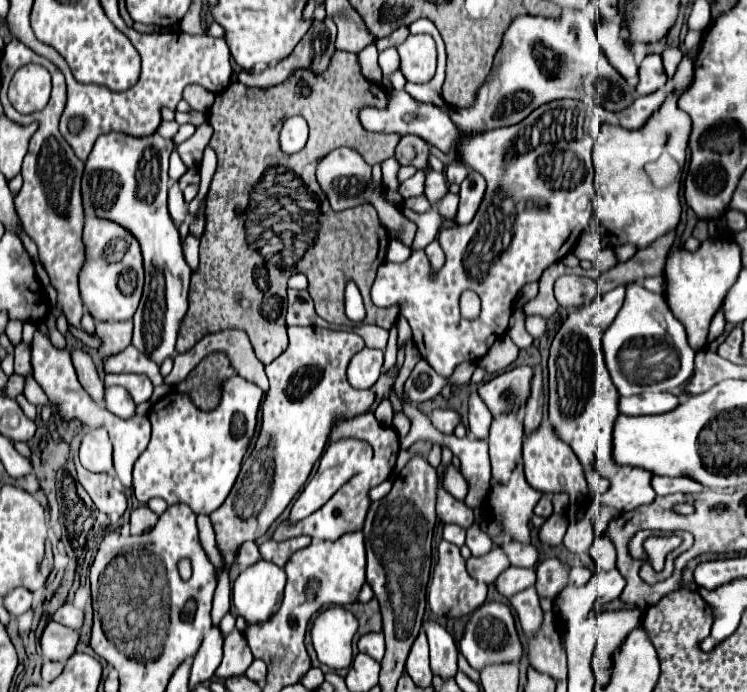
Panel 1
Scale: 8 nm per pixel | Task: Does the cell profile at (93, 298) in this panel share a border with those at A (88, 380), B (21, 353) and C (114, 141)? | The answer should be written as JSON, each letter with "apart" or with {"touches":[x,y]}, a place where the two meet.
{"A":"apart","B":"apart","C":{"touches":[126,229]}}

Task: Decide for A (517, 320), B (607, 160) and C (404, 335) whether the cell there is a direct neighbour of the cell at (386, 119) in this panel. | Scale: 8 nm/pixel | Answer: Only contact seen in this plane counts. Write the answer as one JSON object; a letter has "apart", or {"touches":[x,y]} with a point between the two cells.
{"A":{"touches":[508,320]},"B":{"touches":[594,173]},"C":{"touches":[408,325]}}

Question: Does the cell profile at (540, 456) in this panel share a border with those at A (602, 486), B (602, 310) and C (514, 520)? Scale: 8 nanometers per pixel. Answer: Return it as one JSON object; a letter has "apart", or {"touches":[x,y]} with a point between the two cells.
{"A":{"touches":[588,483]},"B":{"touches":[568,445]},"C":{"touches":[527,481]}}

